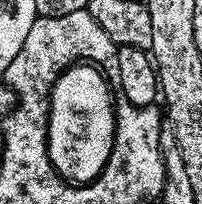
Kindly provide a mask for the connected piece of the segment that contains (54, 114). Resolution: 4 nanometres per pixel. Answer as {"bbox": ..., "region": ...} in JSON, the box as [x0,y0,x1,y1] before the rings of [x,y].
{"bbox":[43,56,122,184],"region":[[[79,56],[77,60],[71,60],[67,64],[71,70],[67,74],[59,74],[53,90],[47,90],[47,94],[43,96],[45,100],[51,100],[49,124],[45,134],[45,140],[51,136],[49,160],[55,164],[57,172],[73,184],[93,184],[93,180],[101,178],[111,160],[111,154],[115,154],[117,124],[113,120],[113,106],[115,92],[122,90],[122,86],[105,88],[101,78],[95,72],[87,70],[97,66],[93,64],[93,56]]]}

